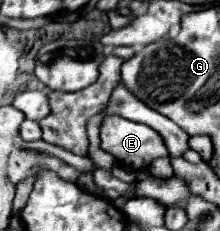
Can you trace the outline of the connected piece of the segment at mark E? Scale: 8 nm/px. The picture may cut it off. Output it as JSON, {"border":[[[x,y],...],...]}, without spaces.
{"border":[[[107,115],[101,123],[101,149],[111,153],[125,169],[141,171],[169,151],[157,131],[143,123],[133,123],[117,115]]]}

